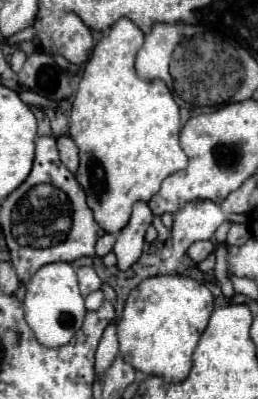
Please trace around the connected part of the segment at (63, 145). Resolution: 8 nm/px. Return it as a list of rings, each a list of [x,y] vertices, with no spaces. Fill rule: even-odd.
[[[59,135],[57,137],[57,149],[59,149],[61,161],[67,165],[67,169],[75,173],[75,169],[79,165],[79,157],[77,157],[77,145],[73,143],[73,139],[69,139],[67,135]]]

